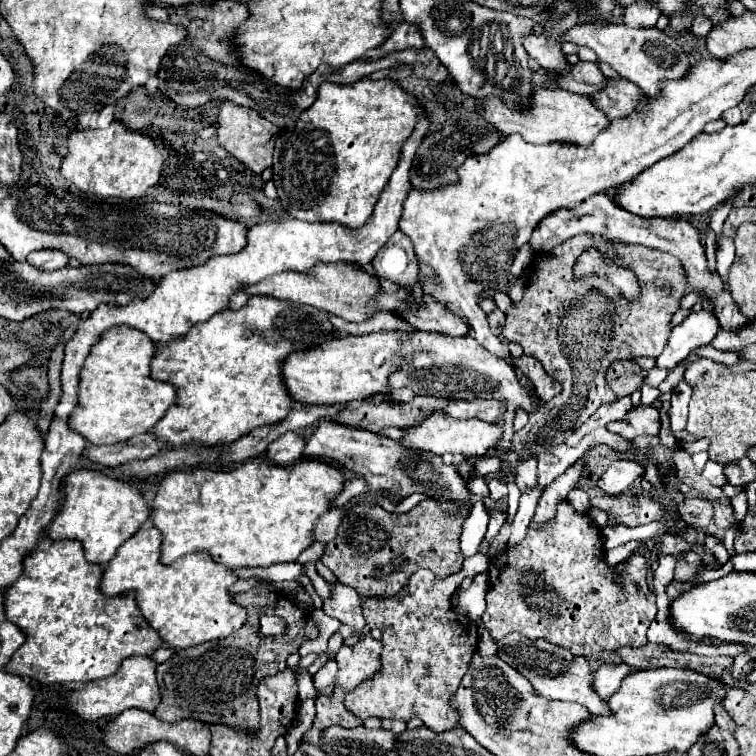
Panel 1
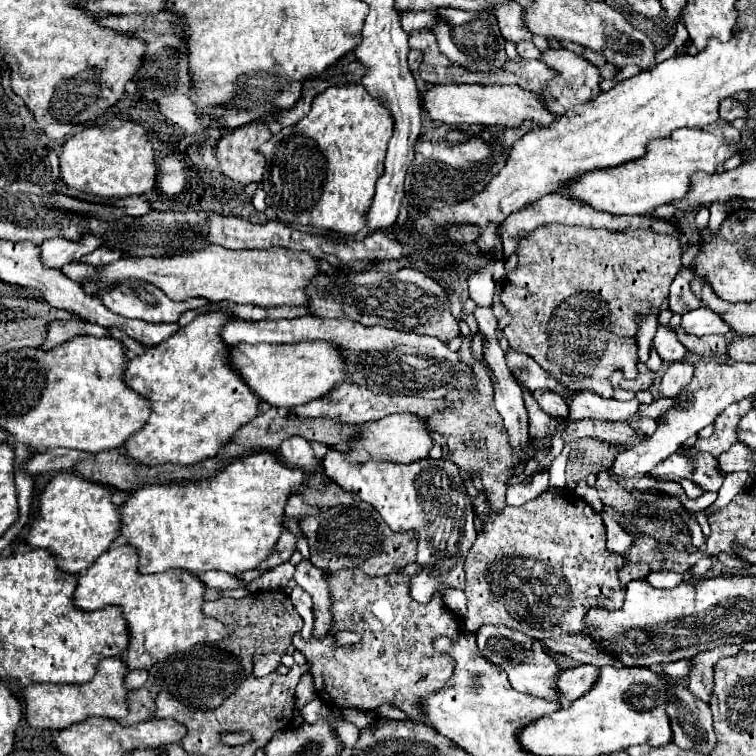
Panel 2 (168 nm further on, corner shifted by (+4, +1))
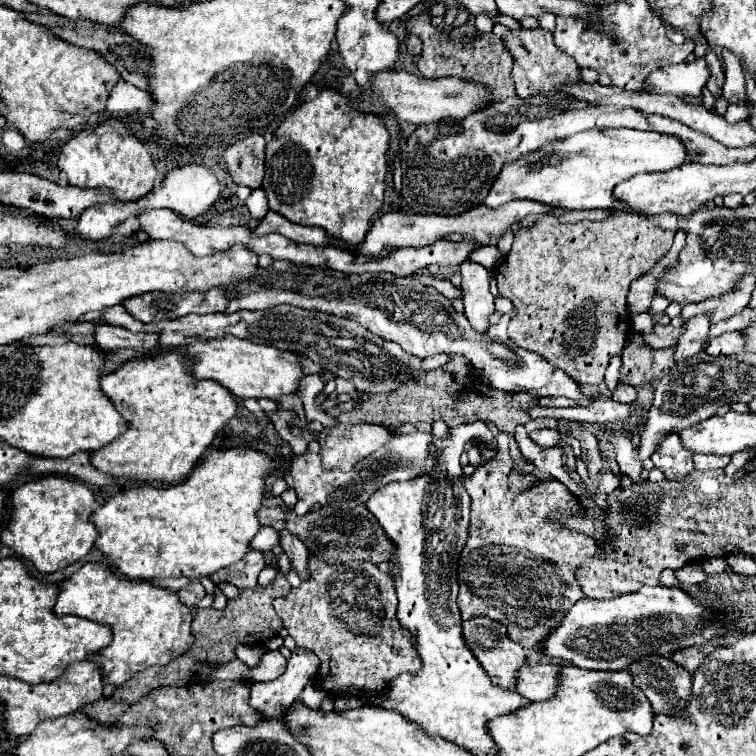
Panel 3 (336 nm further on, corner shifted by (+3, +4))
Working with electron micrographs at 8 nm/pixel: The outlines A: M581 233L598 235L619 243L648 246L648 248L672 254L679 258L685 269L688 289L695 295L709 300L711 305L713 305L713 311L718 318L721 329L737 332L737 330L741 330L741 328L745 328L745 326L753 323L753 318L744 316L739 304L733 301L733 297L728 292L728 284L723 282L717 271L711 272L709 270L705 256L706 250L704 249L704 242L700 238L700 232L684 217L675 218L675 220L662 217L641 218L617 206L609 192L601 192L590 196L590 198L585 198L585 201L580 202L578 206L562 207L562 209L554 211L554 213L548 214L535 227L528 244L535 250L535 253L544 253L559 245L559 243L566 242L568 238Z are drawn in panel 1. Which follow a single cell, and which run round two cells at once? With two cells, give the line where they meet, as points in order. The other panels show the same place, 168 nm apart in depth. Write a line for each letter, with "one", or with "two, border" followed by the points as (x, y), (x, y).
A: one

